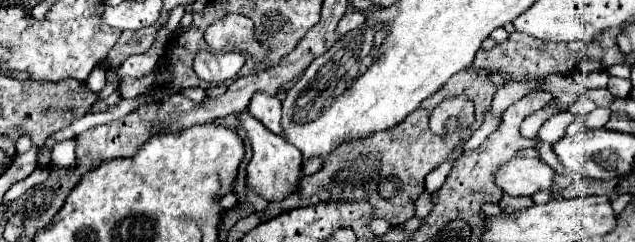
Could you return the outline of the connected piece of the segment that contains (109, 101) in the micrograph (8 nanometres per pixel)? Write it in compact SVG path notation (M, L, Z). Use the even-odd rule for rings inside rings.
M121 84L115 88L115 92L111 94L111 96L107 96L103 102L99 102L99 104L93 104L91 106L91 110L89 112L103 112L103 110L107 110L109 106L113 106L113 104L117 104L119 100L121 100L121 94L119 94L119 88L121 88Z

